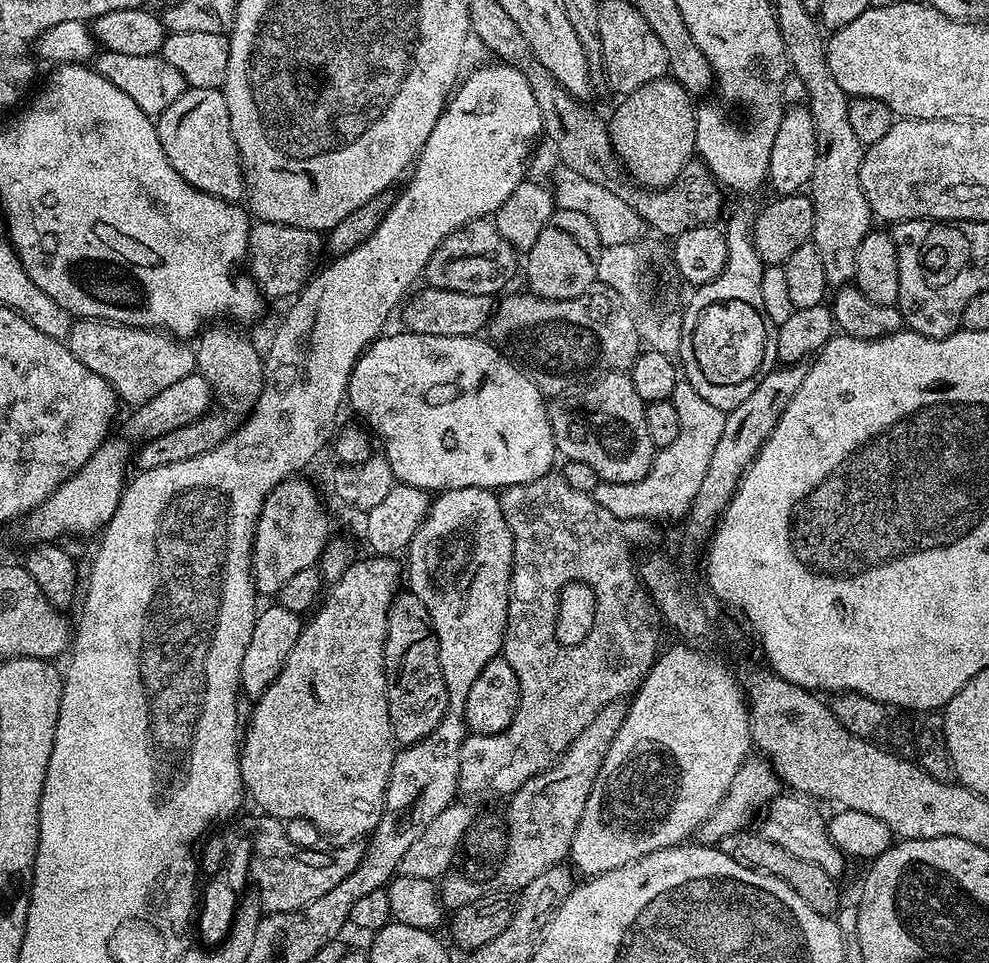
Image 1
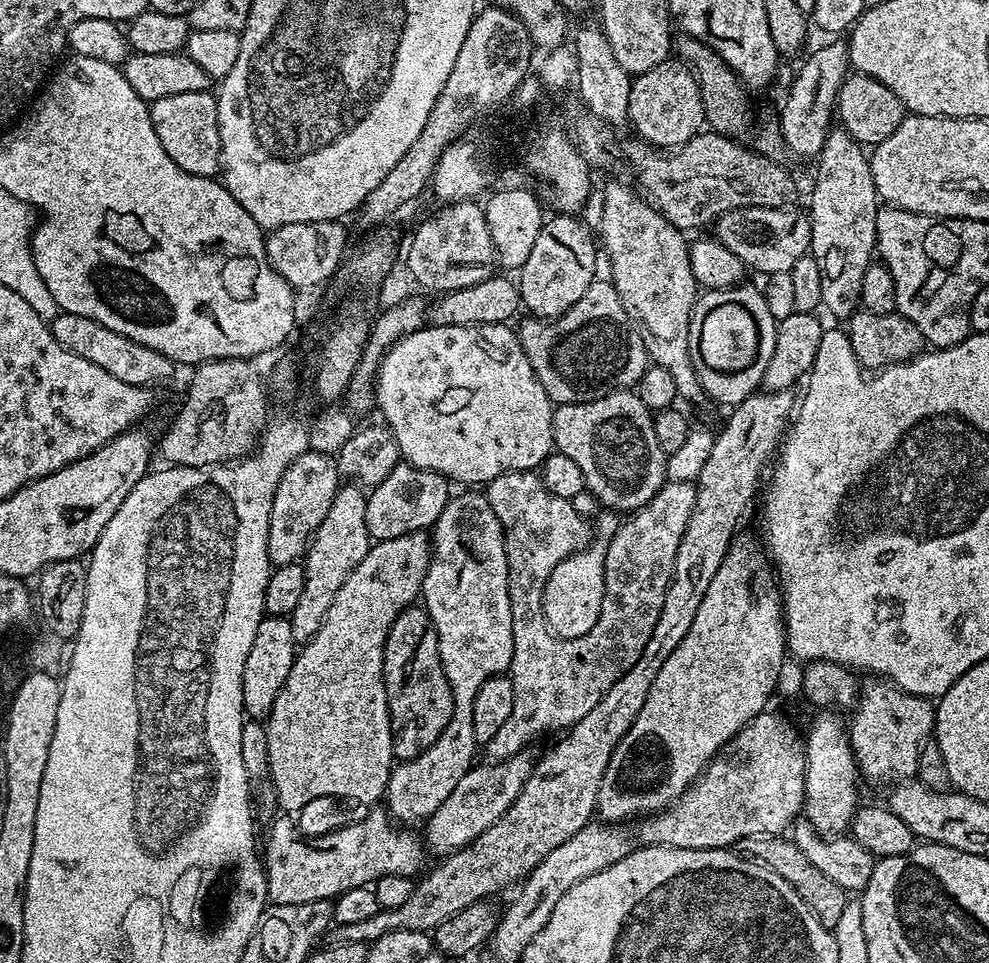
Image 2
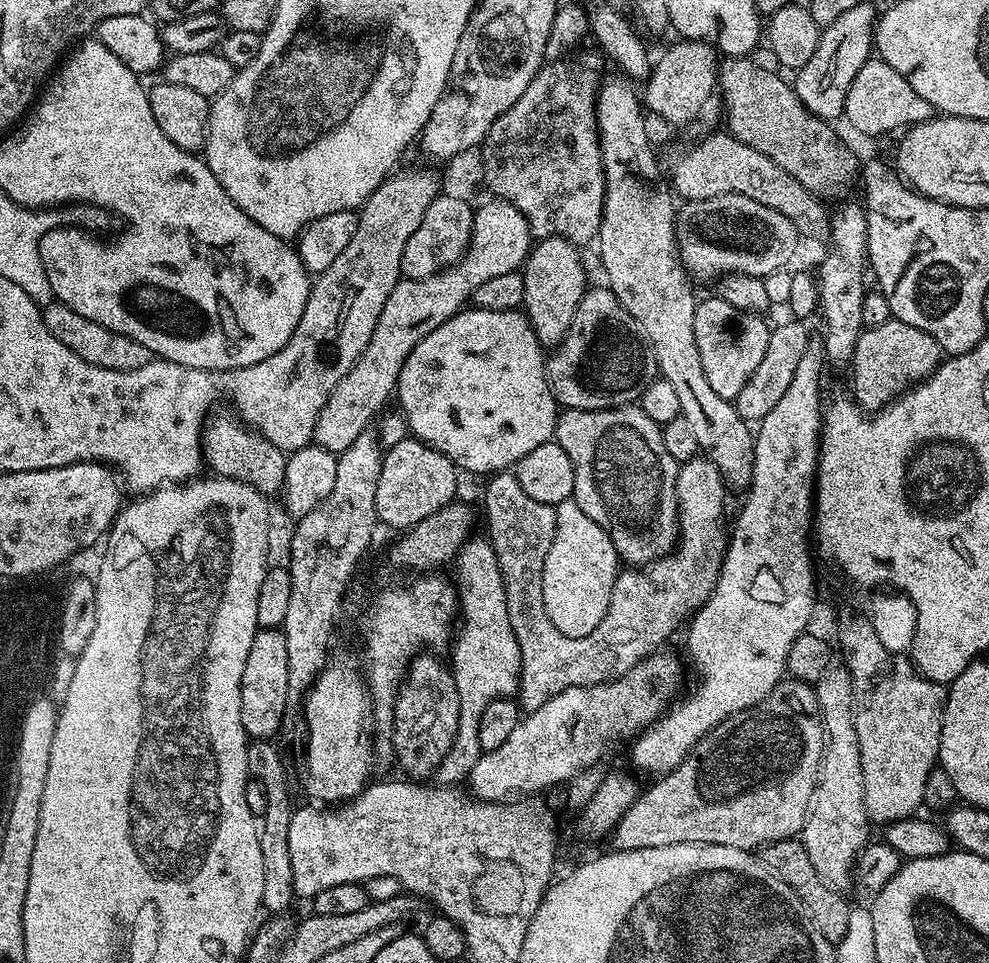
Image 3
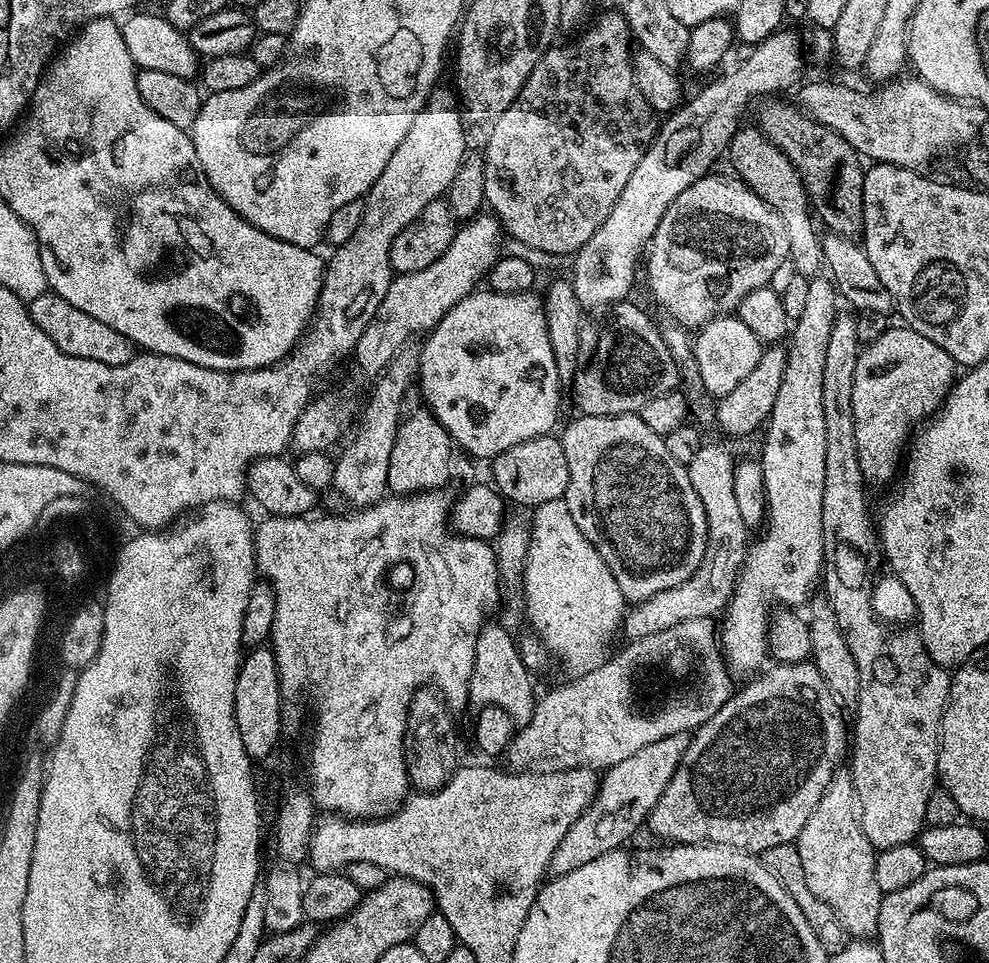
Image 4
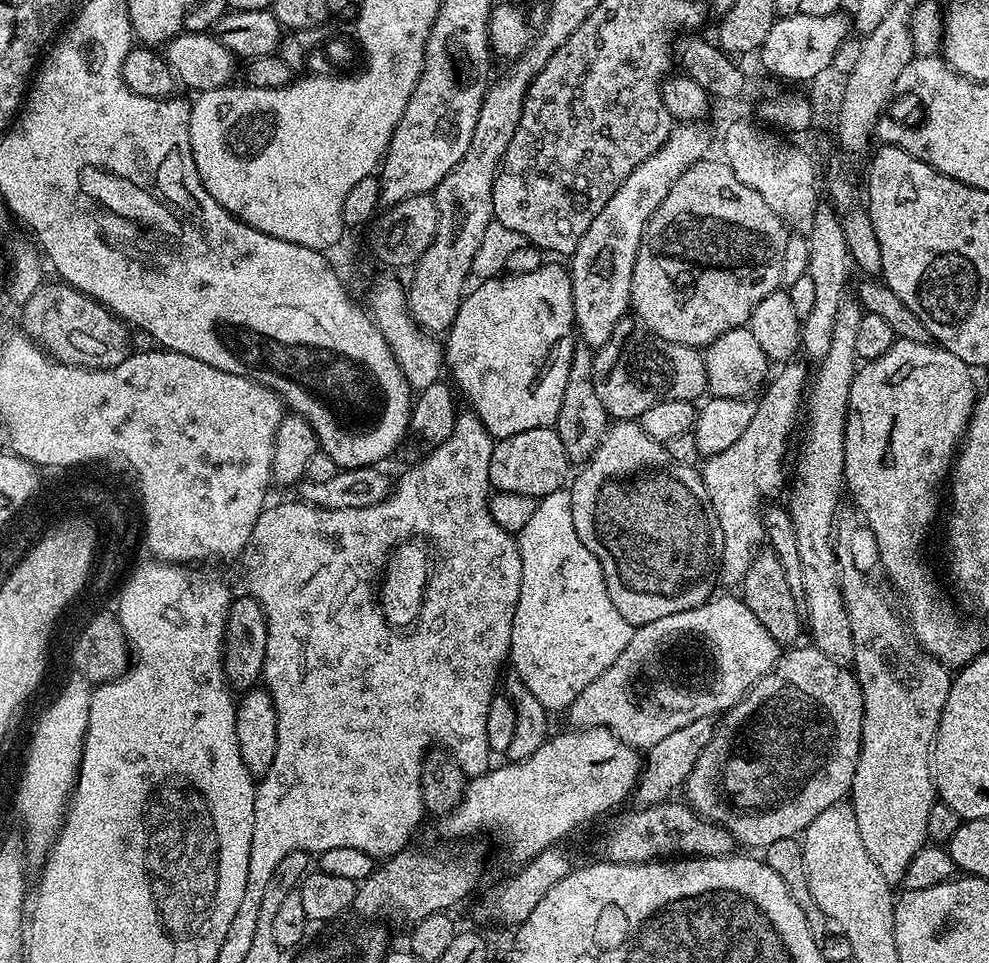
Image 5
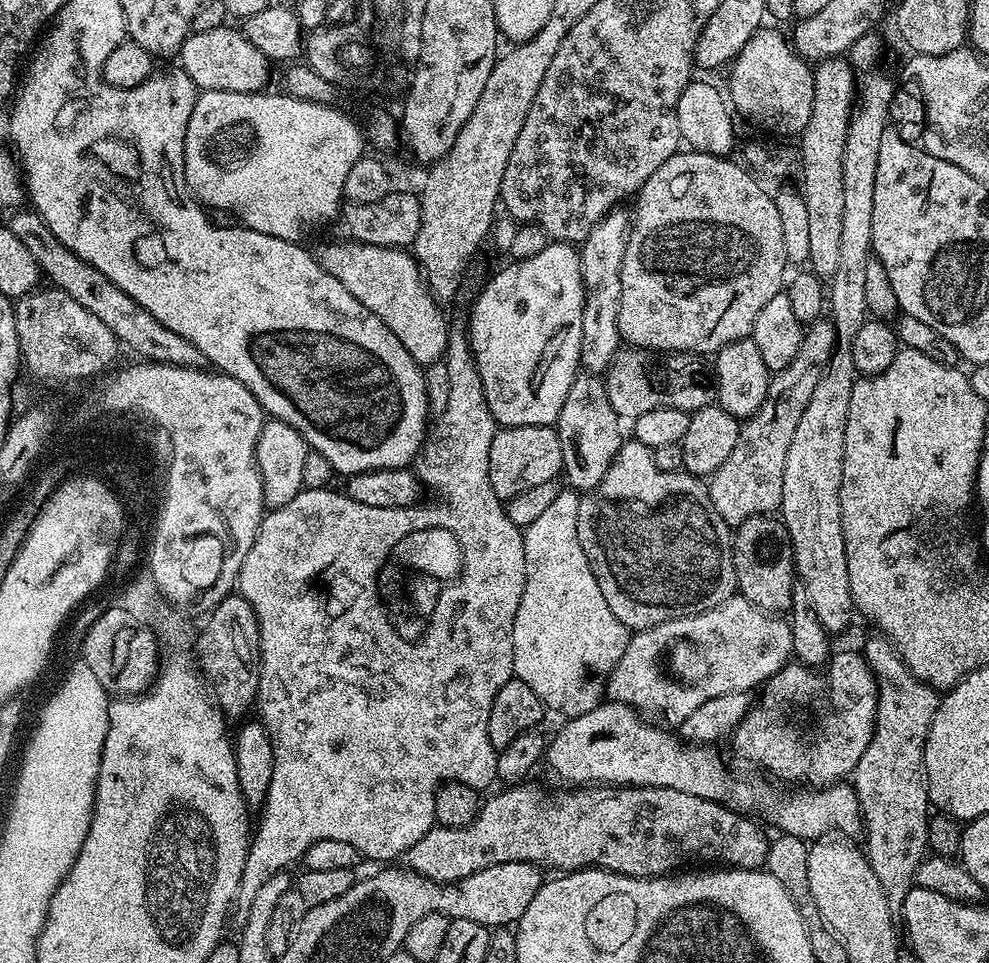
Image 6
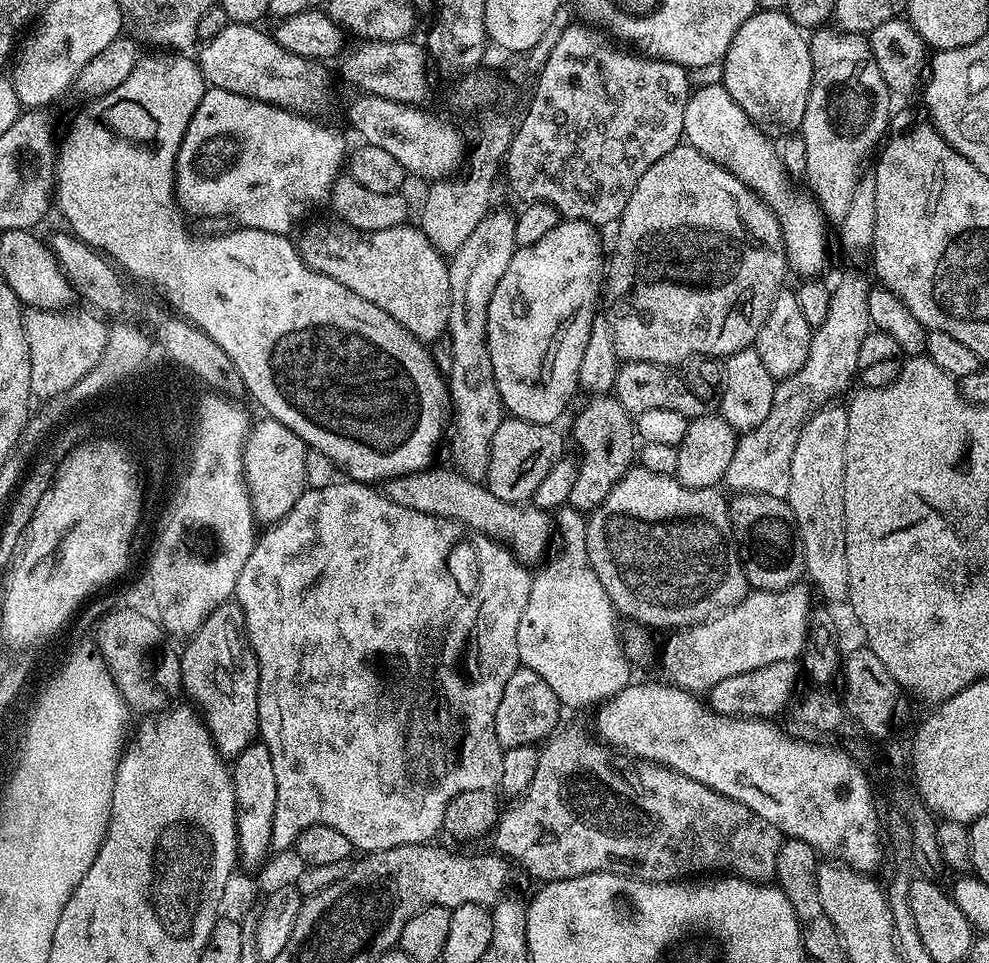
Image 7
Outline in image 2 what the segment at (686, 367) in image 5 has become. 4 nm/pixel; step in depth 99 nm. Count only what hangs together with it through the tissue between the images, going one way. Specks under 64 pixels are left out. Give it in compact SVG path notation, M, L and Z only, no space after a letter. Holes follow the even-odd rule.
M593 280L566 314L555 320L527 318L518 327L522 350L553 405L590 402L617 390L635 389L650 366L641 329L626 314L616 285L604 280Z

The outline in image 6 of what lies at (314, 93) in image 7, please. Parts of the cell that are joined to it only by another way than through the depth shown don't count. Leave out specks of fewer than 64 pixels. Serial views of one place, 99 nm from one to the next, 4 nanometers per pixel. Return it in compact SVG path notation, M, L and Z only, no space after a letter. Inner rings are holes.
M225 26L218 30L192 32L184 39L178 59L179 67L206 92L263 92L268 80L270 61L258 46L245 38L239 27Z

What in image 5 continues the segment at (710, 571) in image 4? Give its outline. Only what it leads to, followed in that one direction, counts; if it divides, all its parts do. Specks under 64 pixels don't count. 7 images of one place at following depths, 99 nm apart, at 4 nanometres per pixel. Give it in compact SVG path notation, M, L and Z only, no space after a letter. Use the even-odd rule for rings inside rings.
M785 363L781 367L784 369L777 376L775 373L767 387L759 393L754 418L750 418L750 426L746 426L738 442L734 442L730 450L722 450L722 454L714 454L703 461L702 475L706 494L714 506L718 526L722 526L724 545L719 579L723 583L725 580L728 584L743 585L746 570L750 568L752 557L758 551L756 532L758 536L762 528L764 496L774 495L784 480L784 455L788 452L788 435L796 422L796 414L799 410L801 413L806 400L806 385L810 380L810 372L796 363Z

